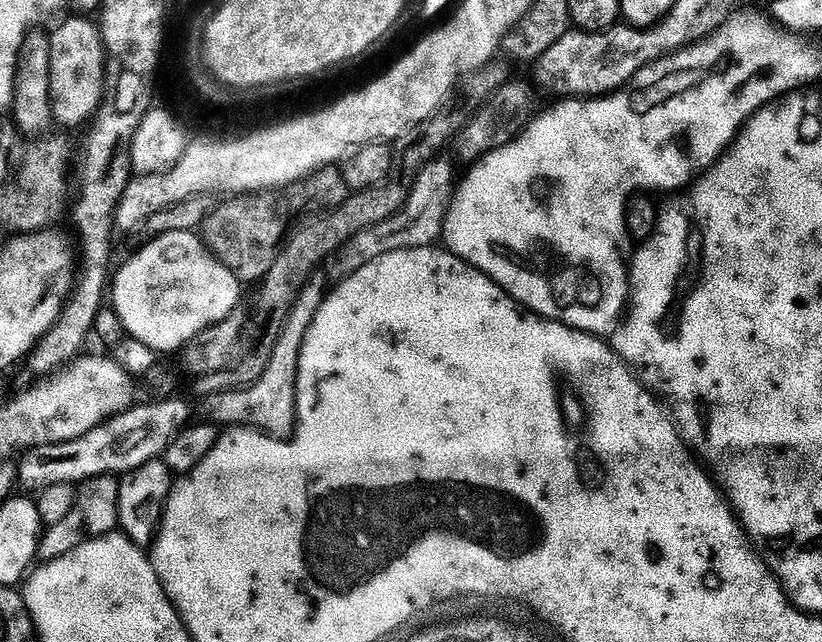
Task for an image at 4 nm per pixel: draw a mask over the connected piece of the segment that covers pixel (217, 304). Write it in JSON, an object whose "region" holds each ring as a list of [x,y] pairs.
{"region":[[[195,231],[191,232],[162,232],[151,237],[152,240],[145,246],[141,252],[136,252],[120,269],[115,269],[114,279],[110,284],[110,304],[116,307],[116,316],[120,319],[120,324],[125,328],[127,335],[136,339],[138,342],[145,343],[157,354],[163,354],[163,352],[172,352],[175,350],[183,349],[185,344],[188,344],[196,335],[200,332],[212,328],[214,325],[222,322],[226,319],[234,309],[241,303],[240,291],[242,291],[242,285],[239,278],[223,262],[218,259],[217,256],[212,254],[212,251],[208,249],[208,245],[204,243],[203,239]]]}

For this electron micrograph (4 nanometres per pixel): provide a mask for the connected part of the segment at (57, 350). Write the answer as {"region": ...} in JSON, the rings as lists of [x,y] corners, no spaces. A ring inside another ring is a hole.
{"region":[[[98,248],[94,256],[88,254],[82,258],[82,271],[74,284],[74,291],[70,299],[64,305],[56,325],[44,335],[40,343],[32,349],[30,361],[32,368],[37,372],[37,377],[44,378],[57,370],[71,364],[77,357],[85,351],[84,343],[88,340],[88,335],[92,332],[92,327],[96,324],[96,319],[100,316],[100,307],[106,304],[106,289],[110,284],[110,268],[108,272],[108,252],[104,248]]]}

